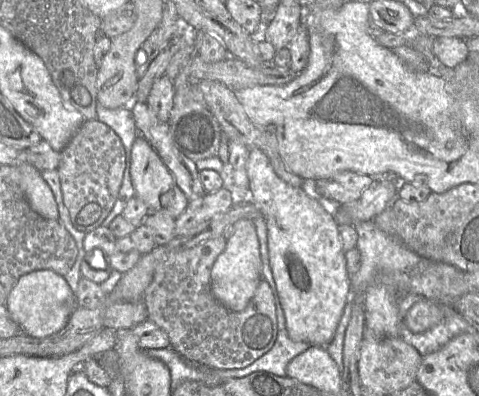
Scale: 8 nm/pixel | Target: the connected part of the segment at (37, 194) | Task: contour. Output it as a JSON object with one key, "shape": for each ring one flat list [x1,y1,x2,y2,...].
{"shape":[[29,163,18,166,21,187,31,209,46,219,58,220,58,206,53,192,41,172]]}

